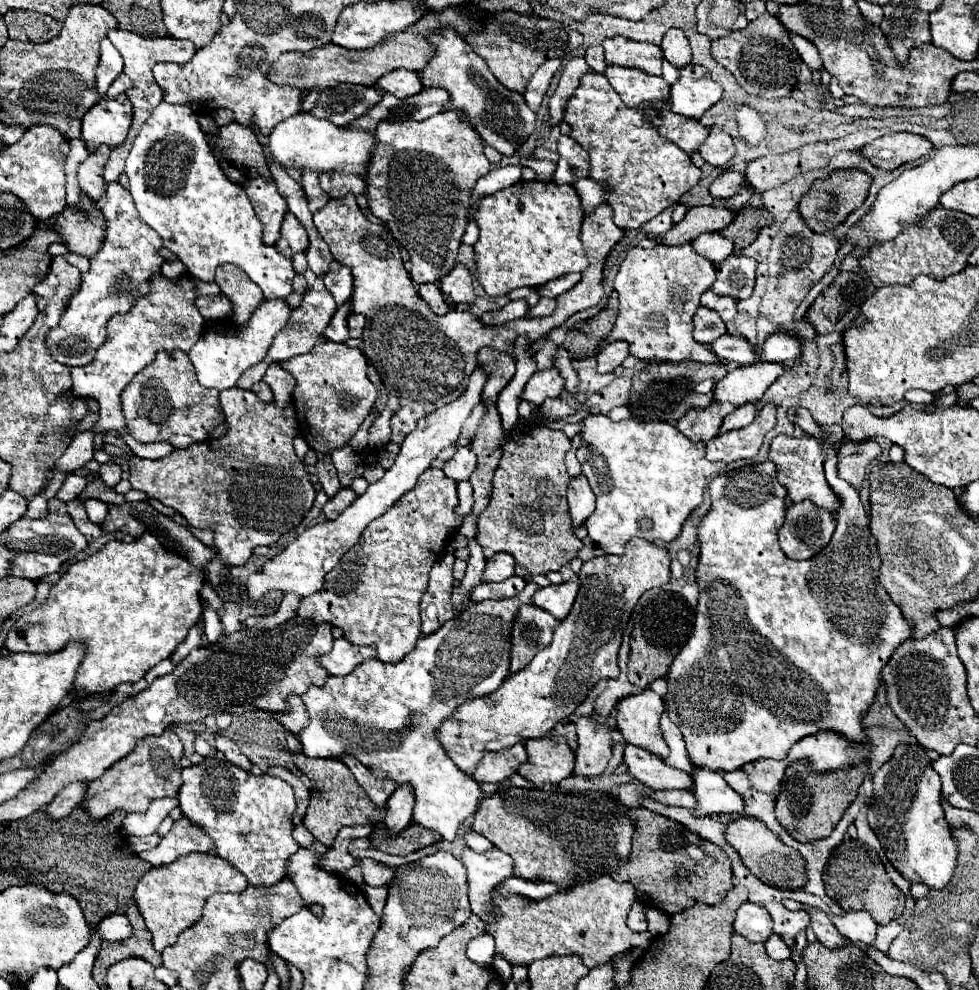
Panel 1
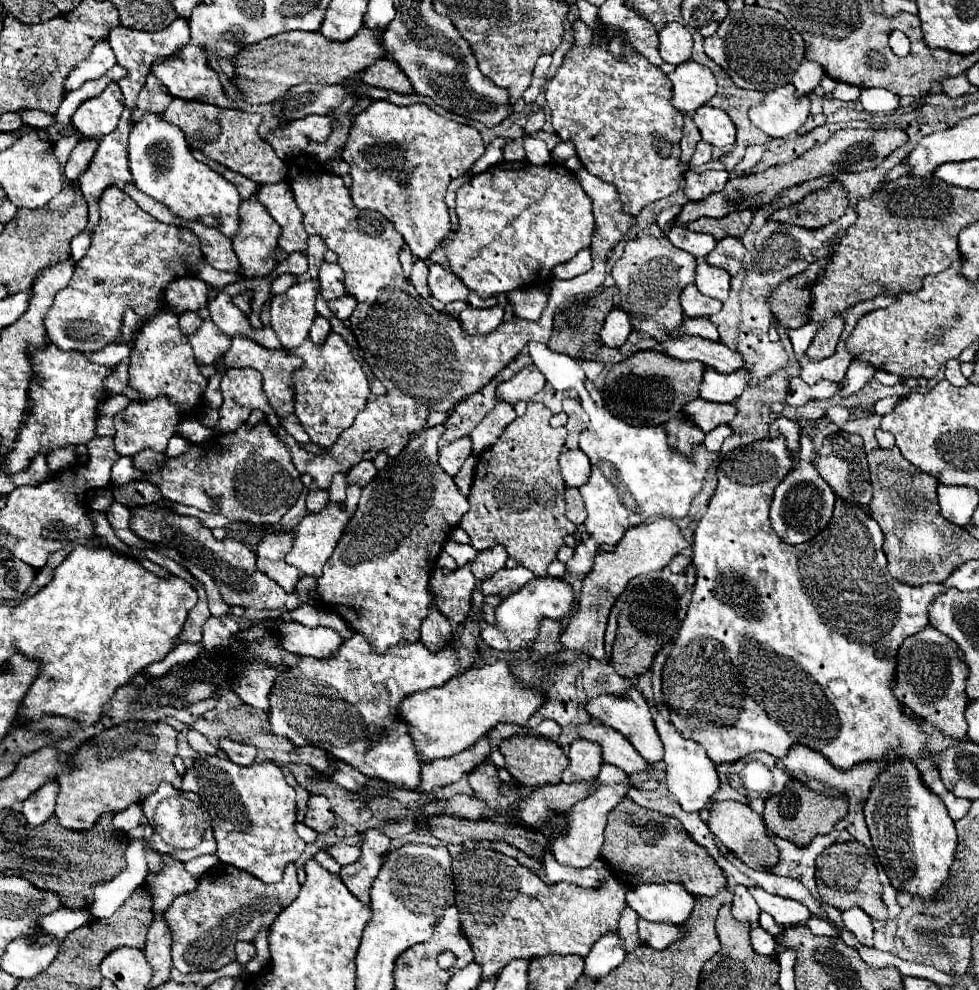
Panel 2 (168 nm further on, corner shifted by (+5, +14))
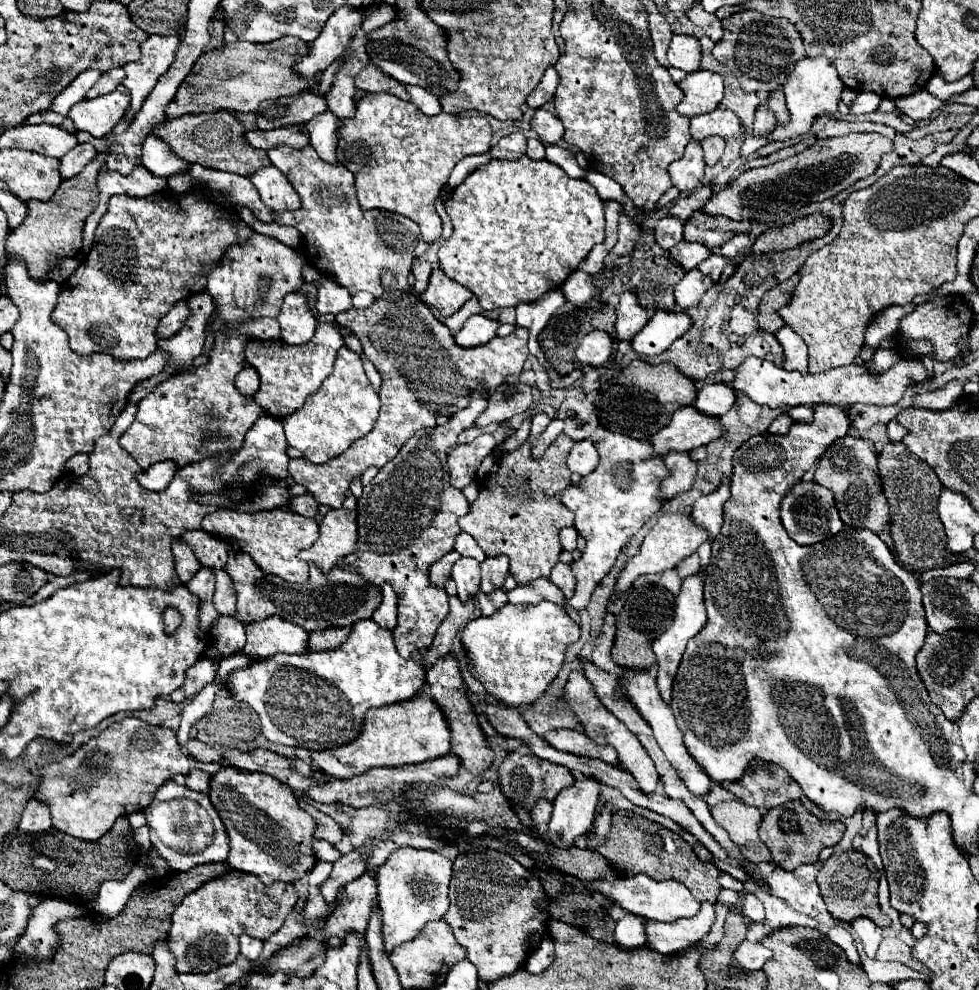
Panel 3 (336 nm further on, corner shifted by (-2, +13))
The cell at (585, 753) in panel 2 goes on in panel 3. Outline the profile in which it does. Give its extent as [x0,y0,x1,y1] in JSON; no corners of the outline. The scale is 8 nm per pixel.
[546,775,600,847]

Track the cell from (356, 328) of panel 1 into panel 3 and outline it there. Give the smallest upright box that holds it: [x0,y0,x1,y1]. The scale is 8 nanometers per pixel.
[314,277,352,313]

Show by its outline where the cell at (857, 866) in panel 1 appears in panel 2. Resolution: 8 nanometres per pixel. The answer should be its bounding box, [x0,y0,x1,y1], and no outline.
[817,842,887,920]

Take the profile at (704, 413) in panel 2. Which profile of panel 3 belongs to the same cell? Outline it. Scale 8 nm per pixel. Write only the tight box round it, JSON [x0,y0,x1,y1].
[650,405,726,455]

